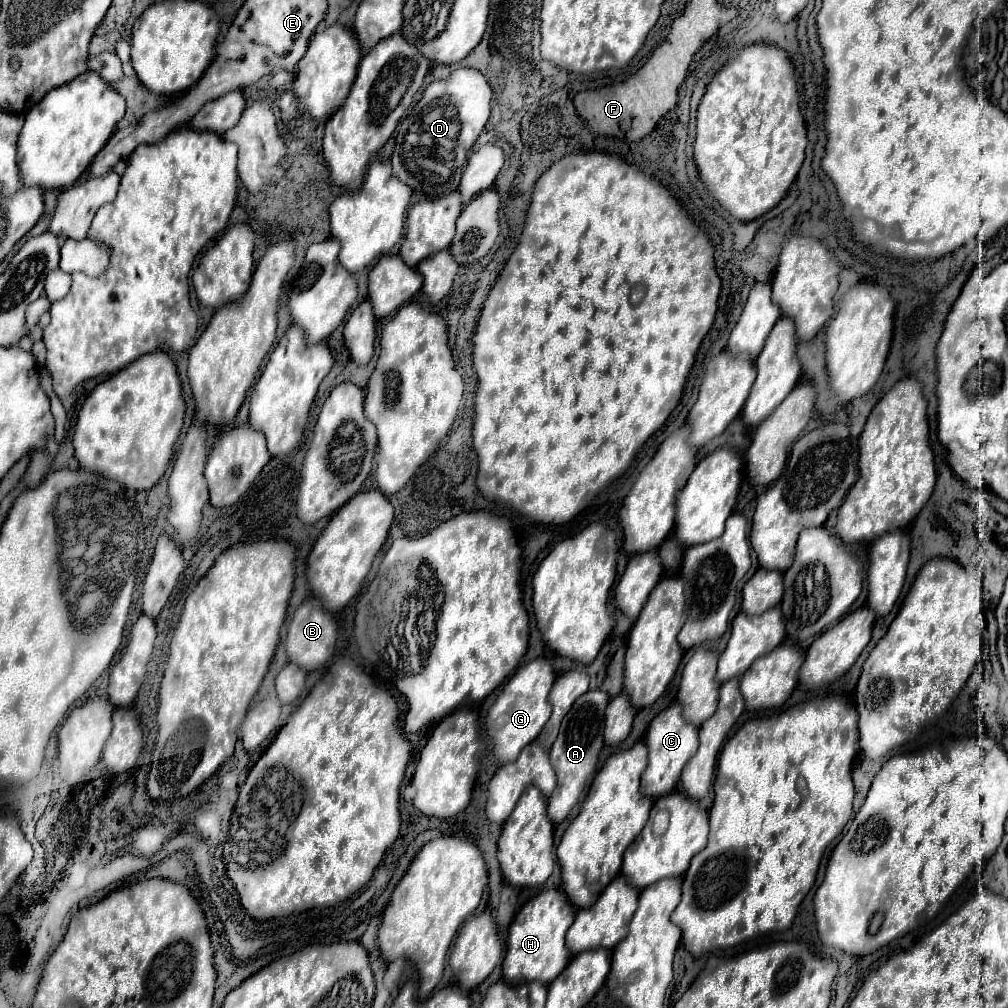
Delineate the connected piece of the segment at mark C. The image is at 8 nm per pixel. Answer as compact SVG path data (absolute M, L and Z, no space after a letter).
M674 703L652 719L648 733L644 737L644 743L648 747L648 769L644 771L640 793L646 793L648 797L662 797L672 793L672 789L680 779L682 767L698 749L698 727L684 721L680 705Z

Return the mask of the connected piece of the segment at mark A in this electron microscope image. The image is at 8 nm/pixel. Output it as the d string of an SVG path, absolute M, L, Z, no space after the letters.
M588 691L584 693L584 697L580 697L580 701L576 701L576 705L572 705L562 721L560 735L550 749L550 761L558 779L556 789L548 797L548 819L552 823L562 823L568 817L572 807L580 801L590 777L596 773L598 755L604 745L604 709L608 705L608 699L610 697L604 691Z

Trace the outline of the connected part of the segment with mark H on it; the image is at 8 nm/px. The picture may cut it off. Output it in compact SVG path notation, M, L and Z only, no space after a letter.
M546 889L523 905L514 916L508 931L506 957L502 963L504 981L510 985L520 985L524 981L542 981L544 985L552 983L570 961L564 935L574 917L576 909L560 889Z

